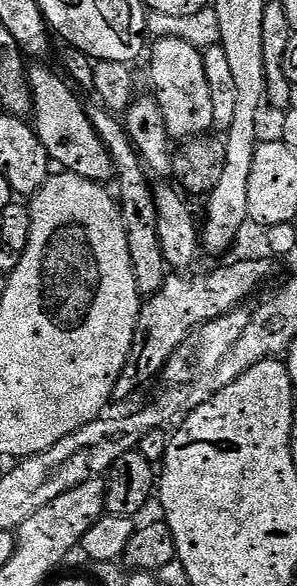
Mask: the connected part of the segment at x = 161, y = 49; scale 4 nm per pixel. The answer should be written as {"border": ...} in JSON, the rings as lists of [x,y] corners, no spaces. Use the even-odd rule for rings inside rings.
{"border":[[[174,35],[155,39],[153,44],[150,54],[150,78],[154,88],[152,92],[161,108],[168,136],[183,142],[209,133],[213,129],[213,103],[201,49]]]}

